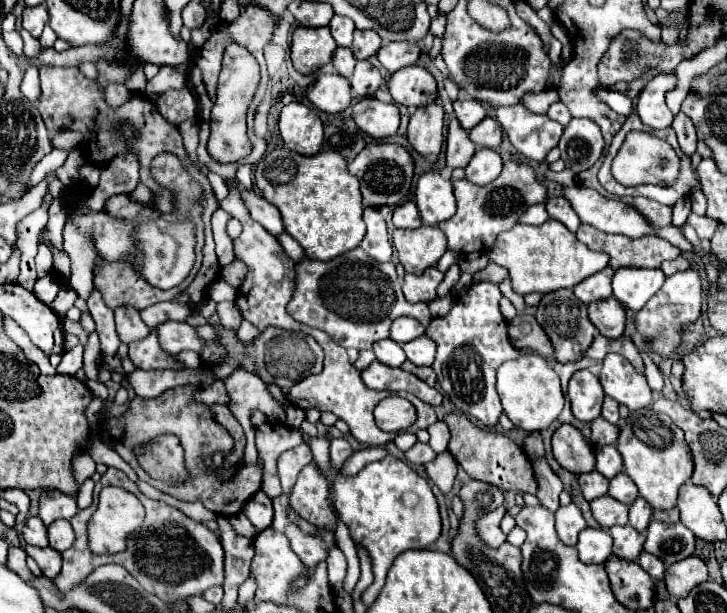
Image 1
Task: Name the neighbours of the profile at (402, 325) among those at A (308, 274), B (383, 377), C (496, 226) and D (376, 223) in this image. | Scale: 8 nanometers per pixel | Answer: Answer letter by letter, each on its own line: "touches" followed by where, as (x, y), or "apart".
A: touches (407, 316)
B: apart
C: apart
D: apart

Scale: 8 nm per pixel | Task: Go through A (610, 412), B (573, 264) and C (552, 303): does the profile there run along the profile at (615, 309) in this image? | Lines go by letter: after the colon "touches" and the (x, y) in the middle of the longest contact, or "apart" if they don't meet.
A: apart
B: apart
C: touches (590, 320)

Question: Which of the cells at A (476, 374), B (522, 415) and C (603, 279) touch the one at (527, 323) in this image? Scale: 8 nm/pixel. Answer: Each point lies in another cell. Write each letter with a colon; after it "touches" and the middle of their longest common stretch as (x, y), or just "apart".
A: touches (509, 339)
B: touches (538, 354)
C: apart

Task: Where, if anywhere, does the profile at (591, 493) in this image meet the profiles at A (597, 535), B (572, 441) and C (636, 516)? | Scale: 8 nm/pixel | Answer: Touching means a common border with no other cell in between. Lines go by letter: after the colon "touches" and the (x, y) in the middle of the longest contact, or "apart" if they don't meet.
A: apart
B: touches (585, 472)
C: apart

